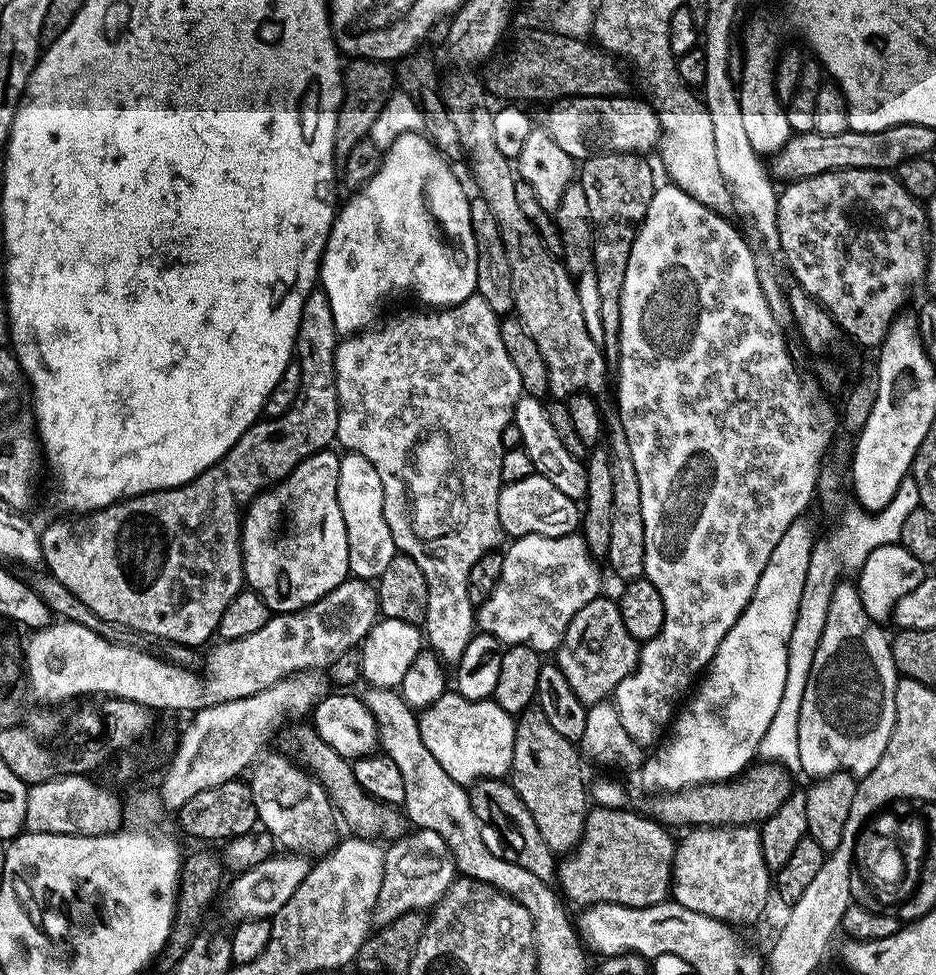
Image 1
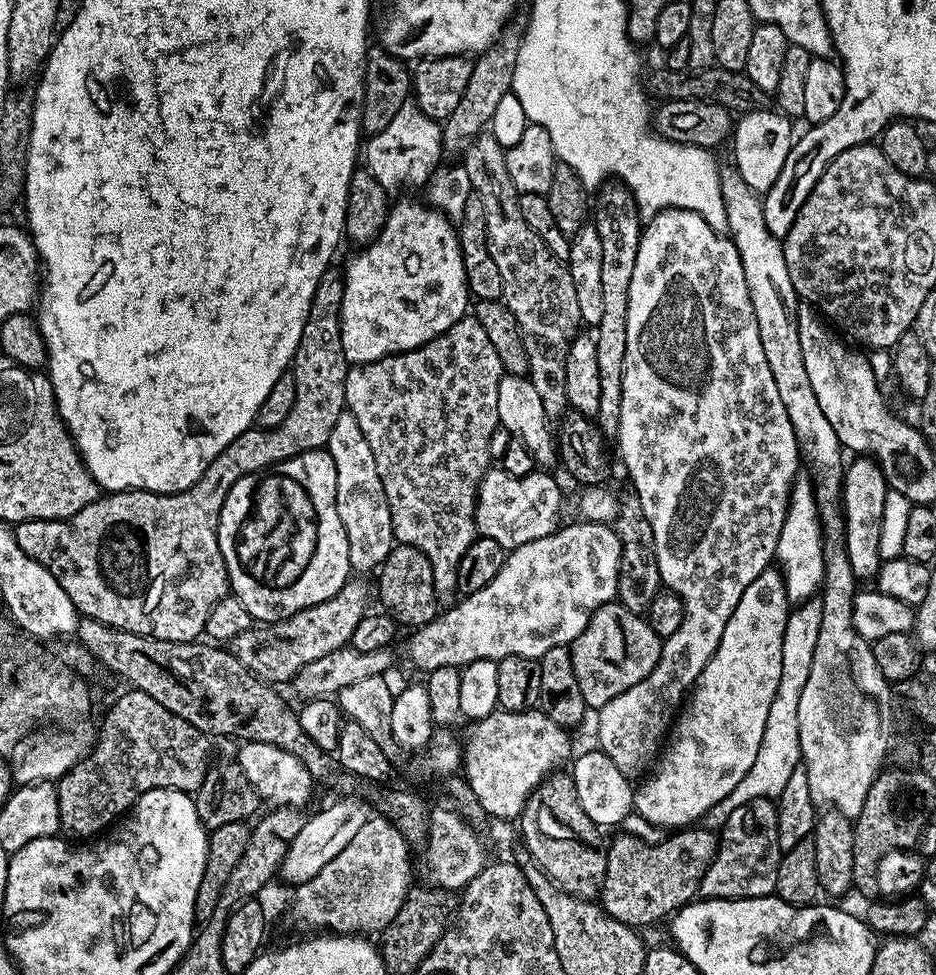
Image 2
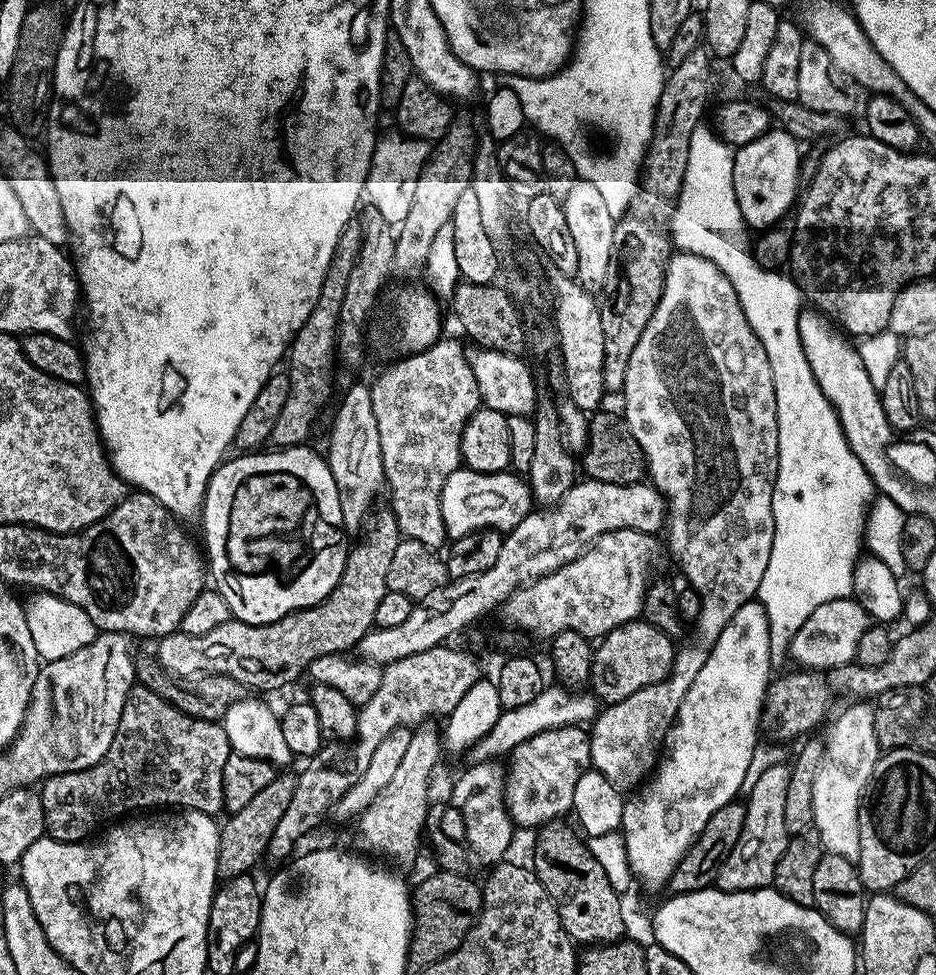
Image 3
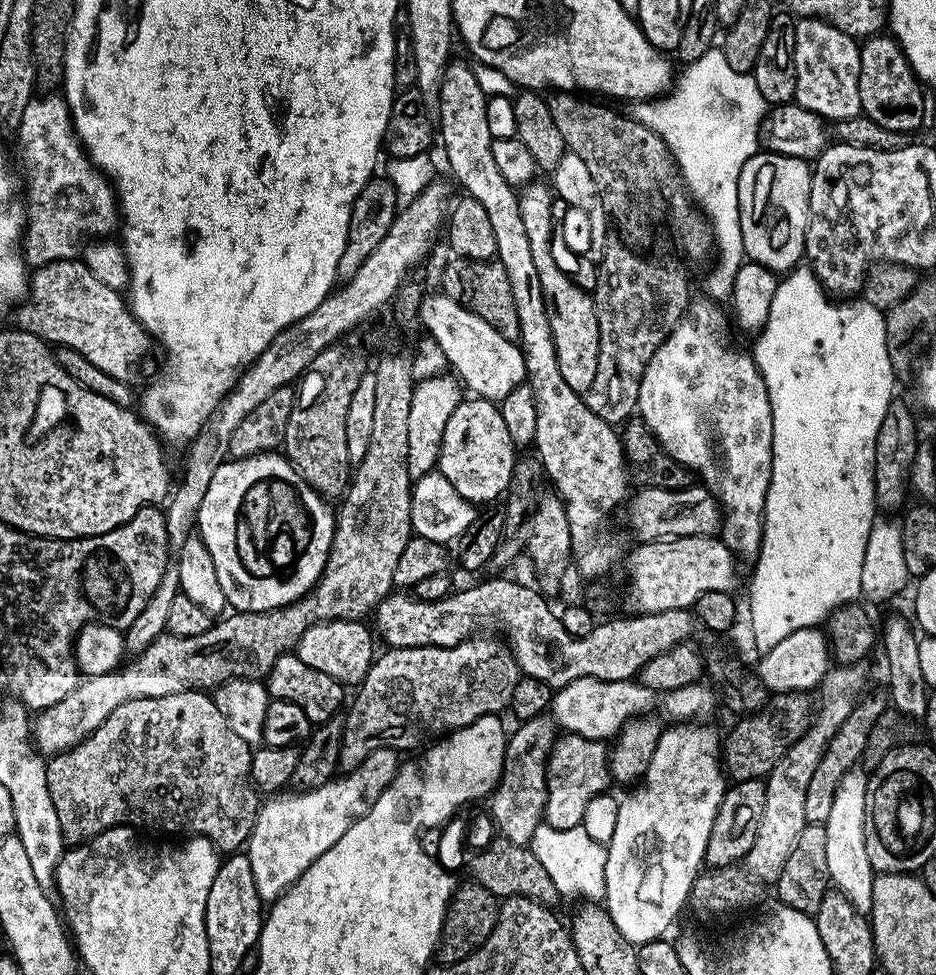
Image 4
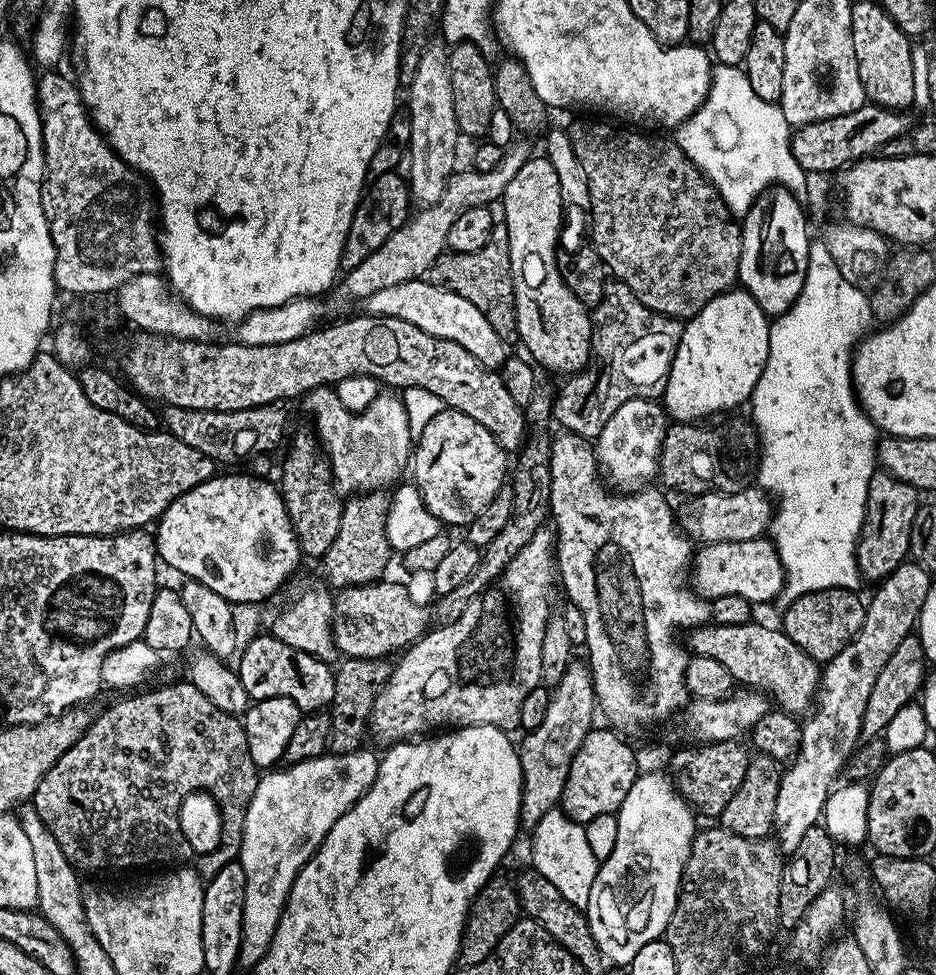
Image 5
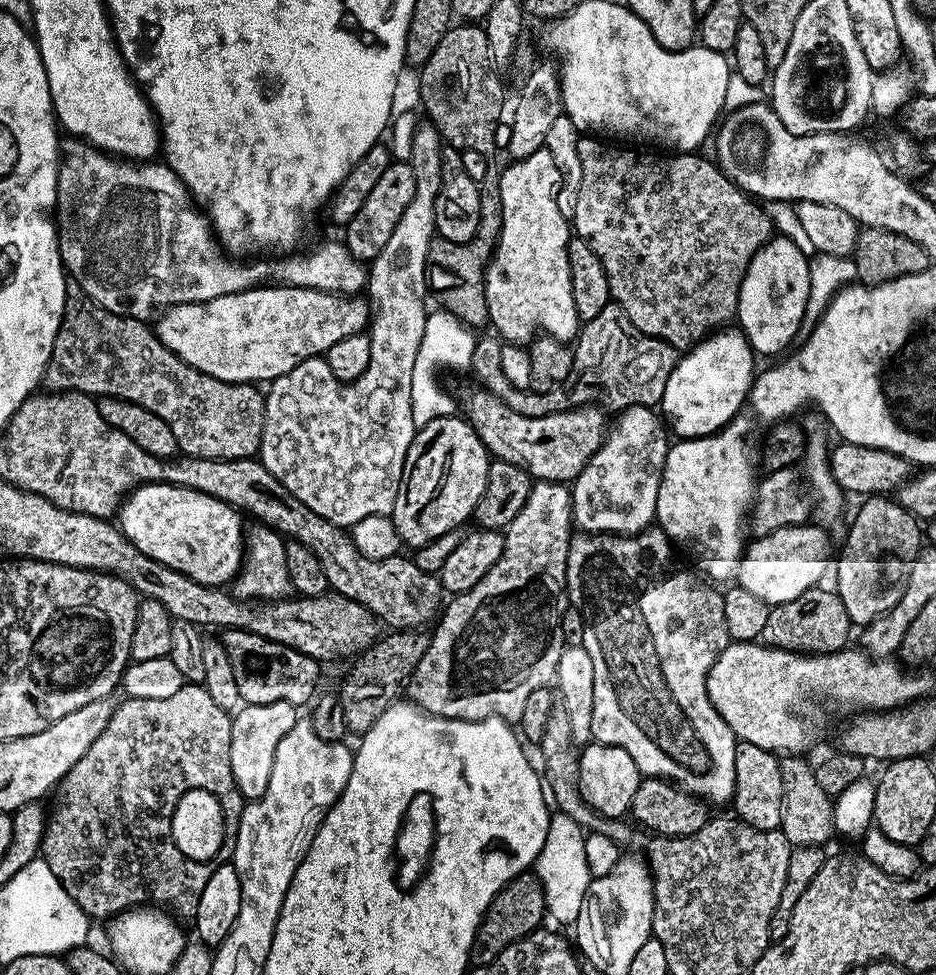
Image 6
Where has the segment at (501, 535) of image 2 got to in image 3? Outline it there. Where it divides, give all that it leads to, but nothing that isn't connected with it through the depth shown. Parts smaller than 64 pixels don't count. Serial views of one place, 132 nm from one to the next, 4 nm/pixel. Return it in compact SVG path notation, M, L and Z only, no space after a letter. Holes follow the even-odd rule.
M461 466L446 478L442 486L440 505L442 522L446 526L448 536L457 540L479 528L499 528L501 533L507 534L533 511L534 501L527 479L511 470L482 473Z

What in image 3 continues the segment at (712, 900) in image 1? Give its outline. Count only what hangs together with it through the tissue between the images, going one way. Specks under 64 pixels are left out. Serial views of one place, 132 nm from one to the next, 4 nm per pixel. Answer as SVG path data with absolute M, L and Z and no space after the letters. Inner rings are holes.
M784 762L771 766L755 783L752 792L746 796L746 822L742 822L742 834L738 834L734 850L730 850L726 862L720 868L715 887L724 892L753 892L756 888L766 888L772 884L778 858L782 858L790 839L790 834L786 830L786 818L782 815L790 772L791 767Z

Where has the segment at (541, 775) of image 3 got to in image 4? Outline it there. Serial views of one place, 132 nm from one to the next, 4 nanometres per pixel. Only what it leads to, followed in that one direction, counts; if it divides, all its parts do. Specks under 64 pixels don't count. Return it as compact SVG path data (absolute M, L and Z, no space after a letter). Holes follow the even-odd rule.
M564 734L552 745L548 756L548 797L543 823L555 830L568 830L584 823L586 805L590 798L609 791L609 749L599 740Z

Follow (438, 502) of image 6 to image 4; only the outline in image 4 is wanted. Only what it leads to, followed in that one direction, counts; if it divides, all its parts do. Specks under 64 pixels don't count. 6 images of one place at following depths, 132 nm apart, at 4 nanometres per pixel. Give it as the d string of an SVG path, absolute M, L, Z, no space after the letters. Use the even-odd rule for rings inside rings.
M470 396L455 407L446 422L436 468L460 497L484 506L497 501L494 499L507 491L517 459L518 449L507 432L499 405L495 401Z

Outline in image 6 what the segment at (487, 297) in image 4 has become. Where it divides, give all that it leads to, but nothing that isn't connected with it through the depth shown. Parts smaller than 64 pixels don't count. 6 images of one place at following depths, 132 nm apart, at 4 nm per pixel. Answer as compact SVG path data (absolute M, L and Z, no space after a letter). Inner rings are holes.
M490 166L485 178L478 181L480 185L480 217L474 238L470 238L470 242L465 244L433 238L426 254L424 275L431 295L433 292L440 299L439 307L443 311L449 312L452 316L457 316L462 323L476 330L480 330L483 324L489 323L484 275L502 230L500 173L498 168Z

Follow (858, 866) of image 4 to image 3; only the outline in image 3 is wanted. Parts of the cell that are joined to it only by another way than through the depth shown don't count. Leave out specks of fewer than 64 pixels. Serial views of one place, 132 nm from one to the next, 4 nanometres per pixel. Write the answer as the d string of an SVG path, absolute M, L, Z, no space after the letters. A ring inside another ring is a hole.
M852 702L845 708L848 708L845 712L835 713L834 719L823 729L825 732L822 732L824 757L818 774L814 774L812 828L820 836L825 853L856 862L860 858L860 803L864 797L864 789L874 774L874 766L880 761L882 749L874 732L873 705L868 702Z

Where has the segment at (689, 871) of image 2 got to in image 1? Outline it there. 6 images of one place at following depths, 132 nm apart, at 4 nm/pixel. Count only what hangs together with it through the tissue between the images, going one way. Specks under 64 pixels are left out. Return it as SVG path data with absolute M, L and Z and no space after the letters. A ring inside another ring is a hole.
M589 807L579 844L558 864L558 885L560 884L561 888L559 891L565 901L573 900L574 903L580 904L579 906L621 904L631 908L645 908L669 899L672 887L672 863L676 854L677 841L674 836L672 840L671 834L668 833L671 831L659 820L628 811L627 807Z

